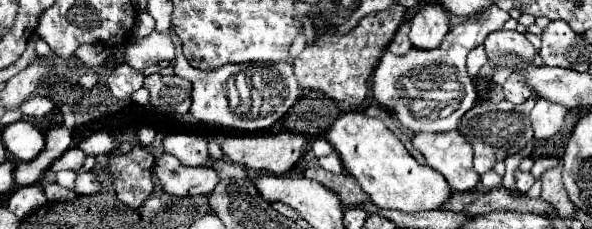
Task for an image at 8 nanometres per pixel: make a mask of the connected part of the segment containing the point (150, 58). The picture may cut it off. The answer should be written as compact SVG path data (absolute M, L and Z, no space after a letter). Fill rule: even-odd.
M171 30L151 32L145 38L131 38L127 44L127 64L135 70L143 70L155 62L173 62L175 44L171 38Z

